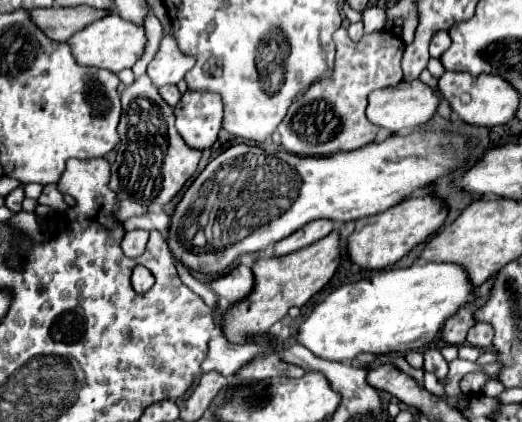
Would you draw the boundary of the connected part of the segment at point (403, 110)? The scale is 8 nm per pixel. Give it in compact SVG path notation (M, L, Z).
M420 80L414 82L400 82L394 88L382 88L376 90L368 96L368 106L366 106L366 116L372 124L380 126L382 130L388 132L400 132L400 134L408 134L420 126L424 126L438 108L438 96L434 94L434 90L426 84L422 84Z

